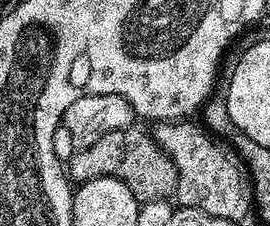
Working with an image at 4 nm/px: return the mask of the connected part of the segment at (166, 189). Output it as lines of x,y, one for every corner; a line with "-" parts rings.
139,126
109,130
102,138
97,138
93,146
76,150
69,161
69,176
76,185
89,182
93,178
117,178
133,190
133,198
148,204
158,200
171,200
177,186
177,166
161,150
150,131
142,132

